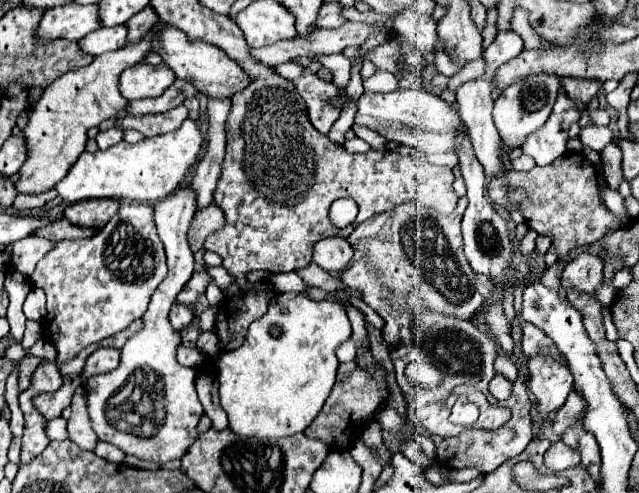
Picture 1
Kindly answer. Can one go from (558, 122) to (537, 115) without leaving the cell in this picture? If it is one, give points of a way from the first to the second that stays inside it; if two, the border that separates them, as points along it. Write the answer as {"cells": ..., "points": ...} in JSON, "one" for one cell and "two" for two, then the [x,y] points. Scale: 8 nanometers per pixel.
{"cells":"two","points":[[520,146],[531,133],[538,131],[547,122],[555,106],[558,93]]}

